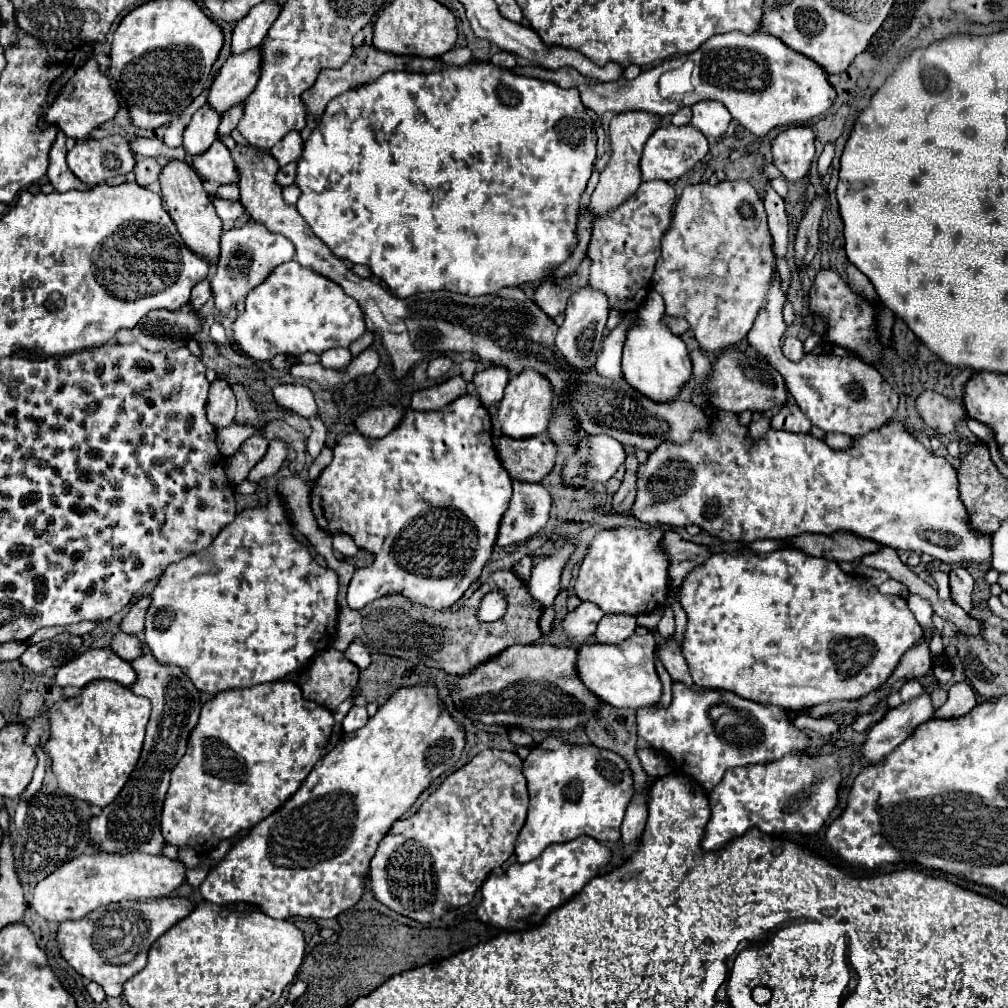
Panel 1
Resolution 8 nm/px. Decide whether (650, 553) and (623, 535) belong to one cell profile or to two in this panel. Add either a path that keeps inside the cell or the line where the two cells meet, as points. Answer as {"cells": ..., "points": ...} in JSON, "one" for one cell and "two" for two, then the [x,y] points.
{"cells":"one","points":[[650,556]]}

